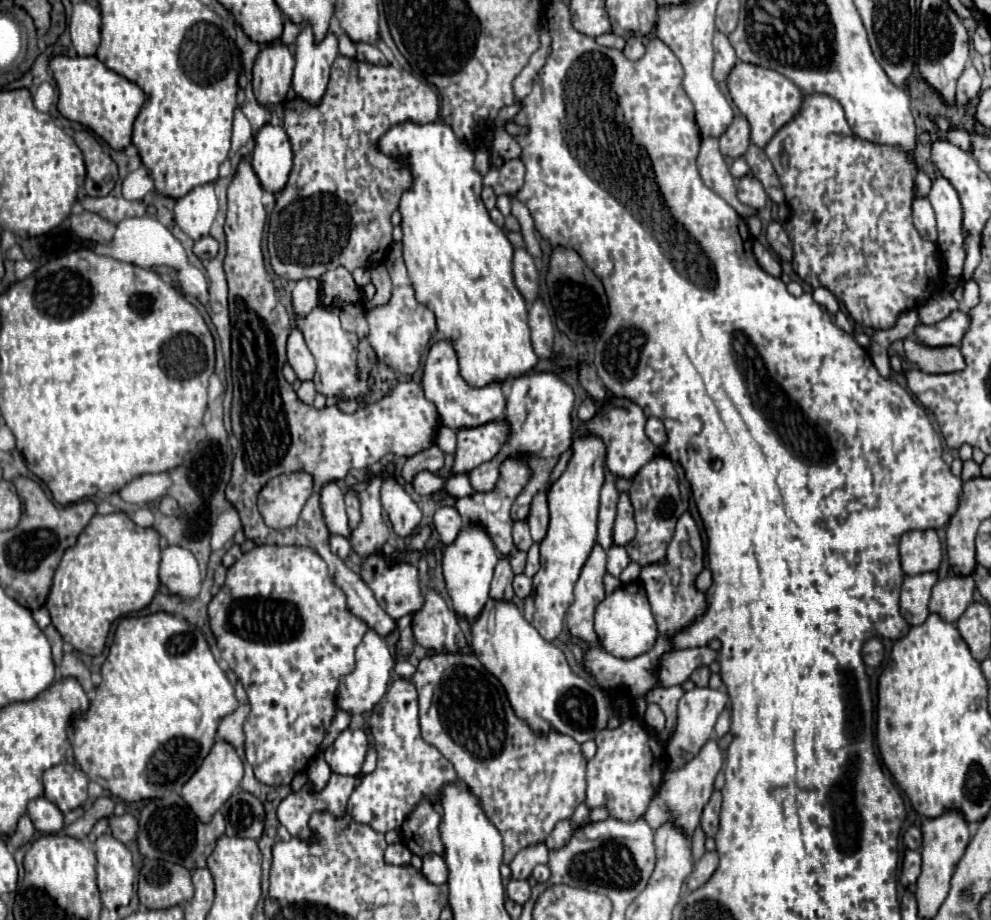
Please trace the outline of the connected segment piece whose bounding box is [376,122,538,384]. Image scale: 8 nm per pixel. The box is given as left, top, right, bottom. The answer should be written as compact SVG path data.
M404 122L404 124L396 124L392 126L384 136L378 138L376 142L376 148L386 154L386 156L392 156L400 162L404 162L408 168L410 168L410 174L412 174L412 186L402 194L400 198L400 214L402 214L402 232L404 232L404 238L402 238L402 246L404 246L404 262L406 262L406 268L408 268L408 274L410 274L410 280L412 280L412 286L416 290L416 300L420 300L426 308L430 308L434 314L436 314L436 322L438 322L438 330L444 332L444 336L448 340L452 340L452 344L456 344L456 352L460 352L460 372L464 376L464 380L468 380L470 384L488 384L488 380L500 380L504 382L508 376L518 376L518 374L524 374L524 372L530 372L538 358L536 354L532 352L532 344L530 344L530 328L528 328L528 312L526 312L526 302L524 298L520 296L520 292L516 290L514 286L514 278L512 278L512 244L510 240L506 238L506 234L502 232L502 228L498 228L490 216L488 216L488 210L480 198L480 190L482 190L482 174L474 168L474 152L468 144L460 142L452 128L444 122L430 122L430 124L414 124L414 122Z

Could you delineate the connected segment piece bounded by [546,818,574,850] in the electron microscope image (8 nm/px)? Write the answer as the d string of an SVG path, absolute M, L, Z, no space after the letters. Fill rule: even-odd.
M568 818L568 820L560 820L560 822L556 824L556 828L552 830L552 834L546 838L548 848L550 848L550 850L552 850L552 848L562 848L562 846L570 840L572 832L574 832L574 828L570 826L570 818Z

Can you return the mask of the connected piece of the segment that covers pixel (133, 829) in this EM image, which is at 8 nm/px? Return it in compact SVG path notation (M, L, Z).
M132 814L110 818L110 830L120 842L130 846L132 842L136 842L138 836L138 820Z

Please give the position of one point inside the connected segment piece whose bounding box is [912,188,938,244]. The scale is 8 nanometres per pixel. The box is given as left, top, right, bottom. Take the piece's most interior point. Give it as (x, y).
(922, 213)

